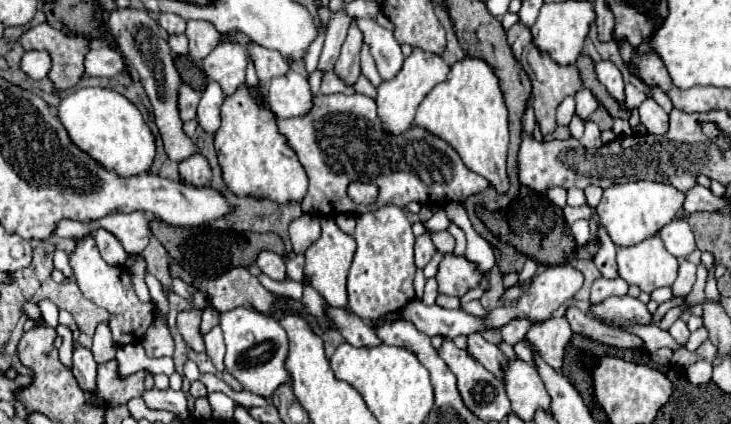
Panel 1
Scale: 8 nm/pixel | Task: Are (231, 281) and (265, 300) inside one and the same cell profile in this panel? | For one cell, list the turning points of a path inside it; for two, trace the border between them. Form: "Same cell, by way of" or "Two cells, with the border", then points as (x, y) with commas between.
Same cell, by way of (248, 290)

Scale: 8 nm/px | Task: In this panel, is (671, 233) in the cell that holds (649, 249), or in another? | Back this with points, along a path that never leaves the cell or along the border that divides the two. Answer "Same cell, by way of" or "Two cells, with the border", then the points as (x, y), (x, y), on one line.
Two cells, with the border (656, 235), (662, 239), (662, 242), (665, 244), (666, 250), (668, 250), (670, 254), (673, 254), (677, 259), (680, 260)

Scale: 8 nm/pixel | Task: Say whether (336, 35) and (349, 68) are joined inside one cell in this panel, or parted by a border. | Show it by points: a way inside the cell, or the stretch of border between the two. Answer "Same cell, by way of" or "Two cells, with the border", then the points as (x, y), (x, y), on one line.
Two cells, with the border (333, 71), (335, 63), (338, 61), (342, 46), (346, 41), (350, 24), (354, 22)

